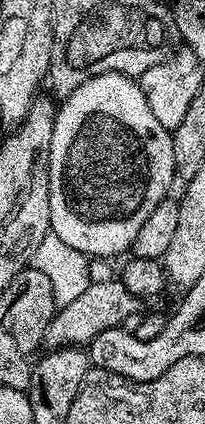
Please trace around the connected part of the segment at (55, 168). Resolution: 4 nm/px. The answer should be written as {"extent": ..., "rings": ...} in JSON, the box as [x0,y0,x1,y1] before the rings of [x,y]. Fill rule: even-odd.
{"extent":[45,73,176,259],"rings":[[[102,73],[81,83],[69,96],[62,98],[55,110],[51,146],[45,162],[48,171],[50,232],[88,259],[98,253],[115,257],[132,248],[137,231],[168,196],[171,180],[176,180],[173,163],[172,130],[161,127],[141,91],[138,80],[123,73]]]}

